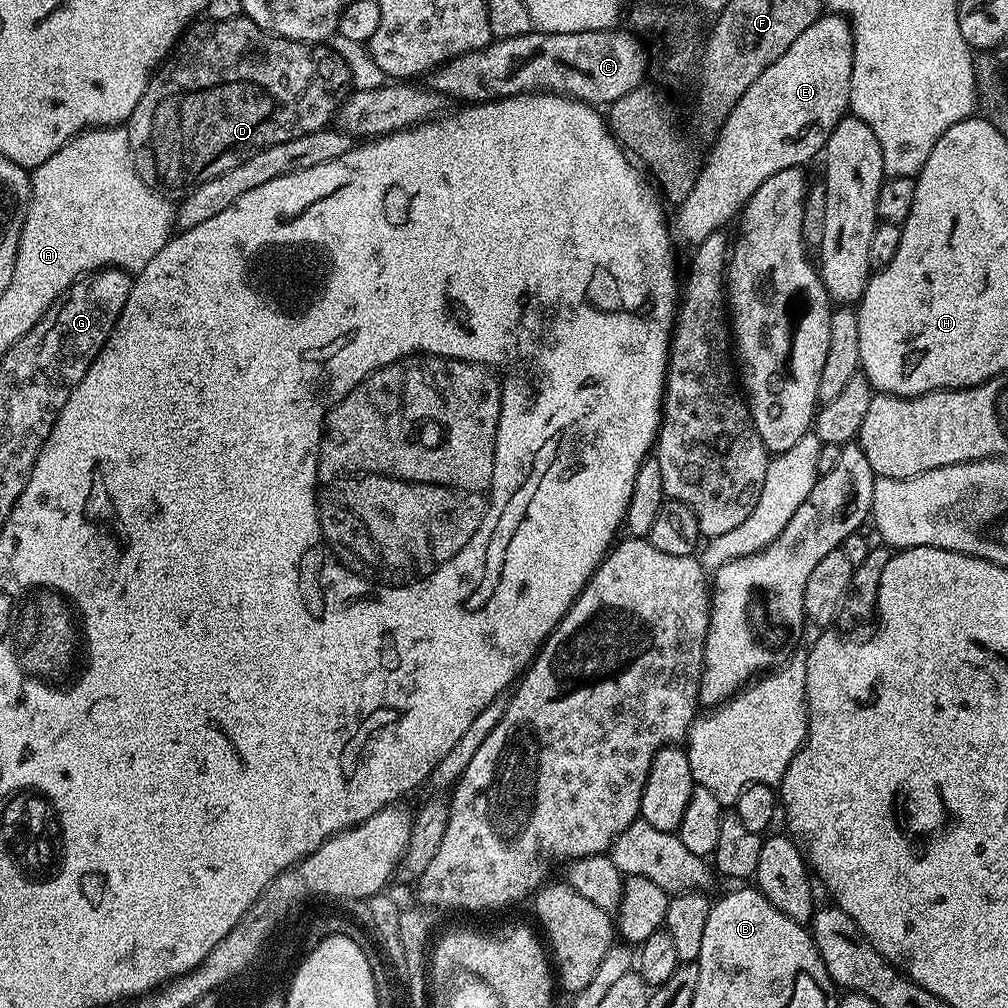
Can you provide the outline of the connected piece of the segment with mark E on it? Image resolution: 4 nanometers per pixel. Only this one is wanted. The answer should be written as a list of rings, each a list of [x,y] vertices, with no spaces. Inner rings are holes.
[[[824,14],[820,19],[815,20],[810,26],[806,26],[806,30],[802,30],[802,34],[798,34],[797,40],[792,43],[786,54],[782,54],[782,58],[778,58],[778,62],[770,62],[770,66],[766,66],[766,70],[762,70],[762,74],[758,74],[758,78],[754,78],[754,82],[750,82],[750,86],[746,90],[746,94],[742,94],[742,98],[738,98],[738,102],[730,110],[730,114],[724,120],[723,126],[714,137],[714,143],[707,149],[706,159],[703,168],[696,174],[696,180],[692,183],[692,189],[688,197],[679,201],[675,216],[670,222],[670,231],[673,241],[677,244],[692,244],[698,246],[708,236],[715,235],[721,231],[723,224],[728,224],[739,217],[744,204],[754,194],[754,190],[758,190],[758,186],[762,186],[762,182],[766,182],[766,178],[770,178],[774,174],[778,174],[778,170],[790,170],[791,168],[799,168],[807,165],[807,160],[812,160],[823,153],[824,147],[828,145],[830,134],[834,130],[834,126],[838,126],[838,122],[843,120],[850,108],[850,101],[853,99],[852,91],[852,67],[854,66],[854,42],[852,41],[852,25],[848,23],[845,17],[839,14]]]

